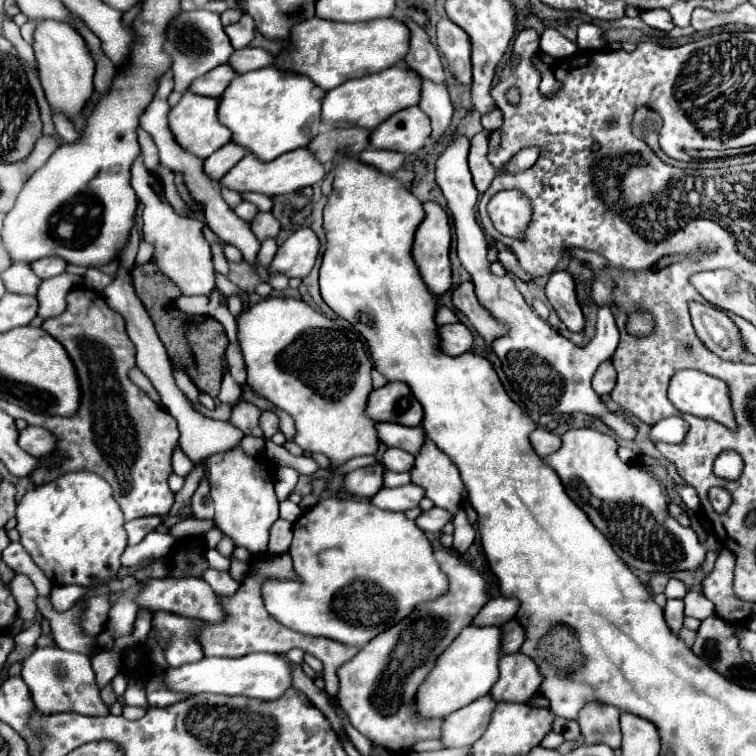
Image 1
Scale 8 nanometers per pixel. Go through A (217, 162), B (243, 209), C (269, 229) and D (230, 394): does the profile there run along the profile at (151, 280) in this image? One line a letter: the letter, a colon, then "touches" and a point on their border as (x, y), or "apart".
A: apart
B: apart
C: apart
D: touches (220, 382)

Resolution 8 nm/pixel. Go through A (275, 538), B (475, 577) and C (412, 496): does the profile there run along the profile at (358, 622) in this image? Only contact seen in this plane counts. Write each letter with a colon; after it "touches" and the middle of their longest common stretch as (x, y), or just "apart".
A: touches (293, 537)
B: touches (419, 603)
C: touches (384, 508)

